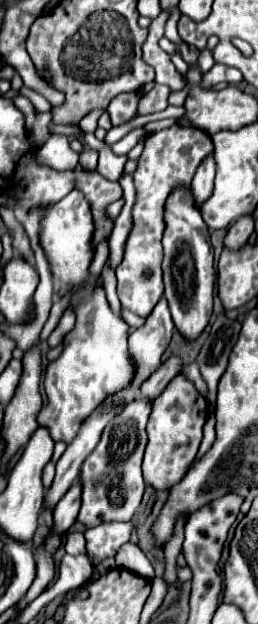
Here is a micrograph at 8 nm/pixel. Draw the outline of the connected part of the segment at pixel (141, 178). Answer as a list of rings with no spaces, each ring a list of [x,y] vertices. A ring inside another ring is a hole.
[[[171,126],[157,134],[149,134],[145,140],[139,166],[133,174],[137,186],[137,202],[133,206],[133,230],[125,244],[123,262],[117,268],[117,294],[129,312],[147,318],[163,294],[161,276],[161,236],[163,236],[163,202],[177,184],[191,184],[195,168],[213,150],[213,142],[207,132],[199,128]]]

